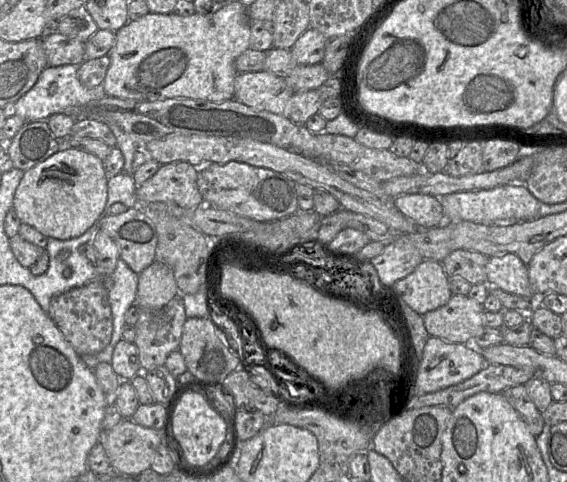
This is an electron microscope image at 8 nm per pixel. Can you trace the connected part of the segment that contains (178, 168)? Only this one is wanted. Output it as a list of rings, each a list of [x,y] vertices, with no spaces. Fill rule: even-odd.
[[[184,161],[163,164],[158,171],[136,188],[137,201],[174,203],[192,208],[203,202],[198,188],[198,168]]]

